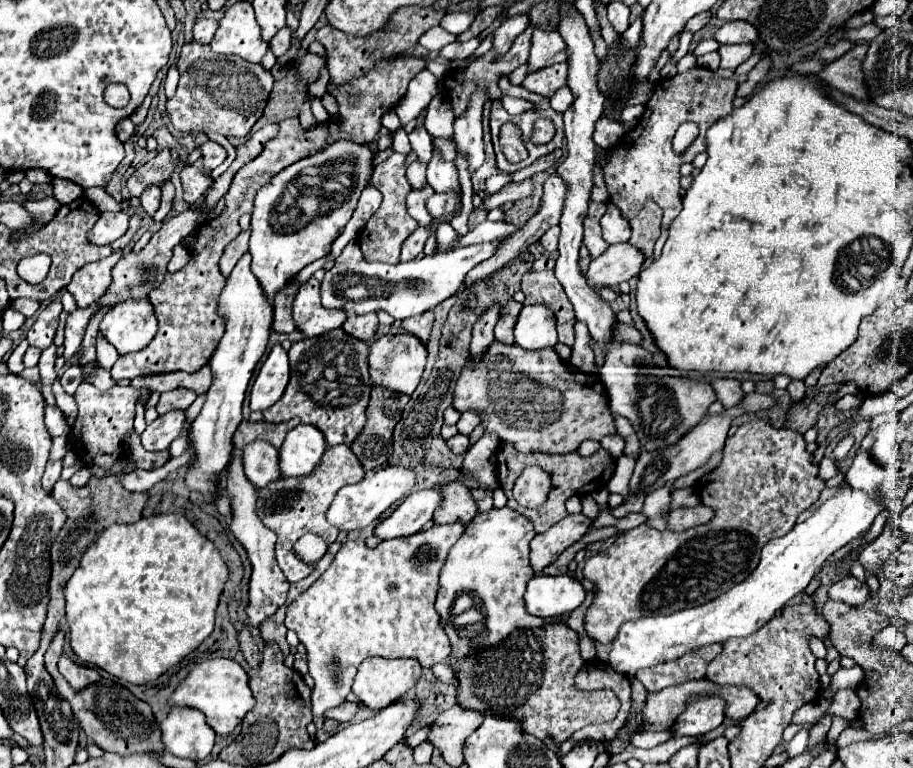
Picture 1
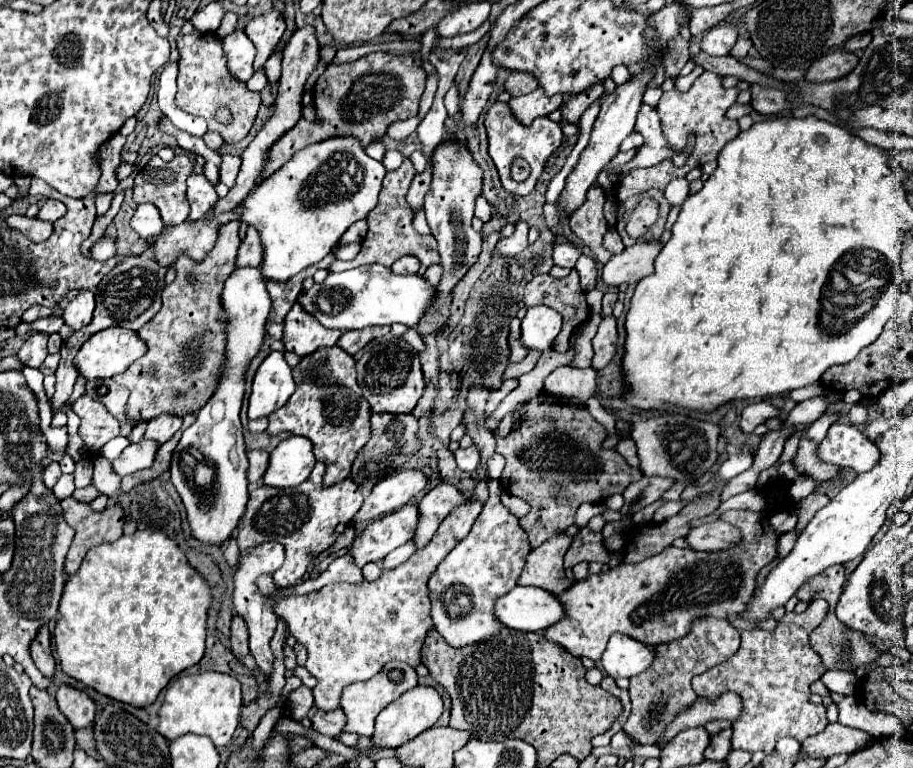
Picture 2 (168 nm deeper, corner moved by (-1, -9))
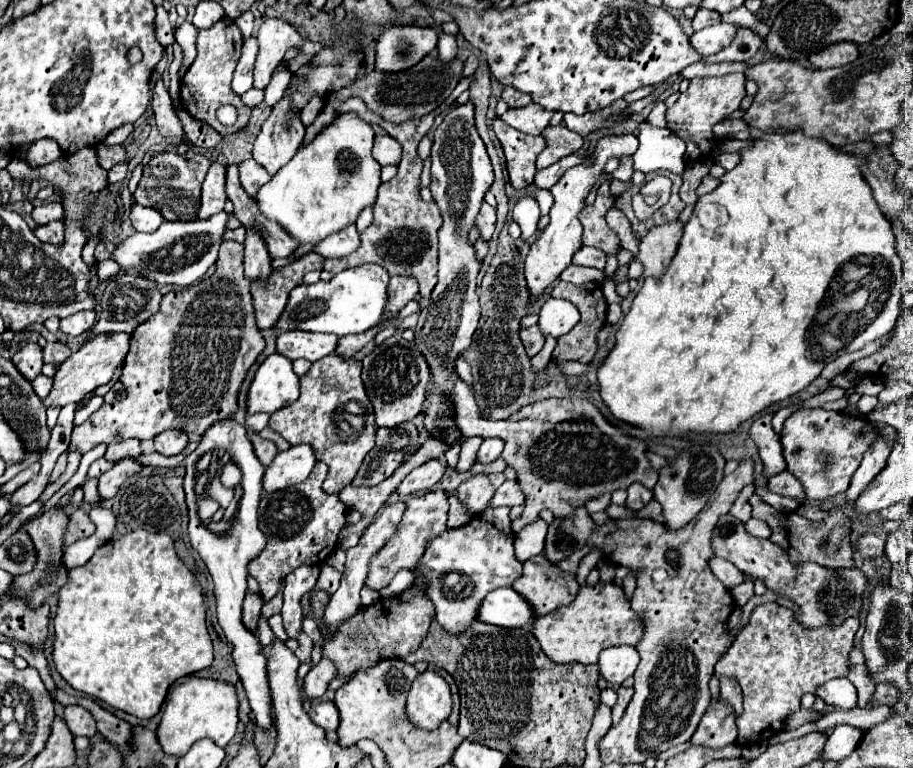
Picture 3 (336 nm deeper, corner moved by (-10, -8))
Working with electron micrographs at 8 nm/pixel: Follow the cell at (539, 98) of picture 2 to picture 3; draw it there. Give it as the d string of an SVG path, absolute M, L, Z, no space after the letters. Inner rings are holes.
M528 104L524 108L512 108L508 112L504 112L500 116L500 120L504 120L508 126L524 132L524 134L530 134L530 136L540 136L542 130L550 124L550 118L552 118L554 112L546 112L542 110L538 104Z

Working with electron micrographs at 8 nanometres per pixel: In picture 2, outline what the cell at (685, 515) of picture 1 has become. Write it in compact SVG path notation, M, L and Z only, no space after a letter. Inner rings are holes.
M717 519L713 523L693 527L685 537L685 541L689 543L691 549L697 551L721 551L727 549L733 541L735 543L739 541L739 531L733 525Z

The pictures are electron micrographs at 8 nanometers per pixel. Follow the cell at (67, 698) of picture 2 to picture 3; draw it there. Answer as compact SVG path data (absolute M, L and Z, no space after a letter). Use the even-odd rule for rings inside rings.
M66 706L64 720L66 720L68 730L74 736L88 736L90 738L96 734L96 720L82 706Z

